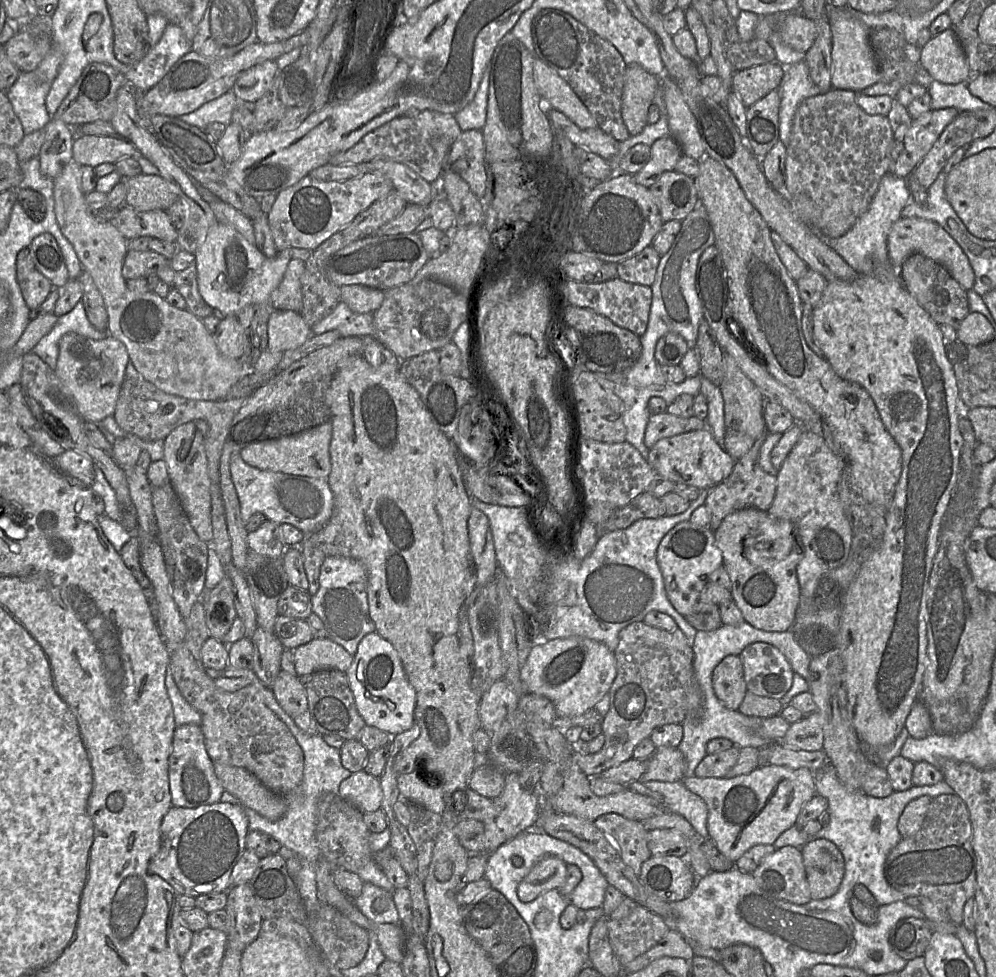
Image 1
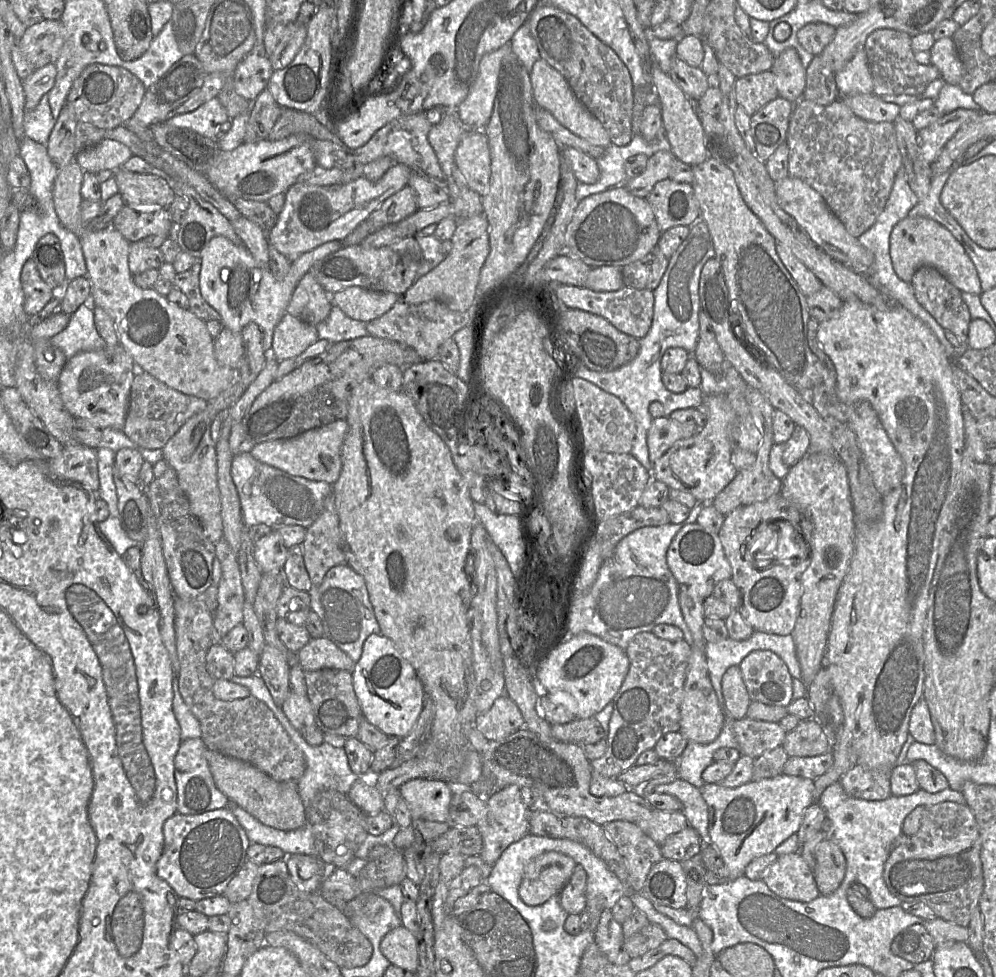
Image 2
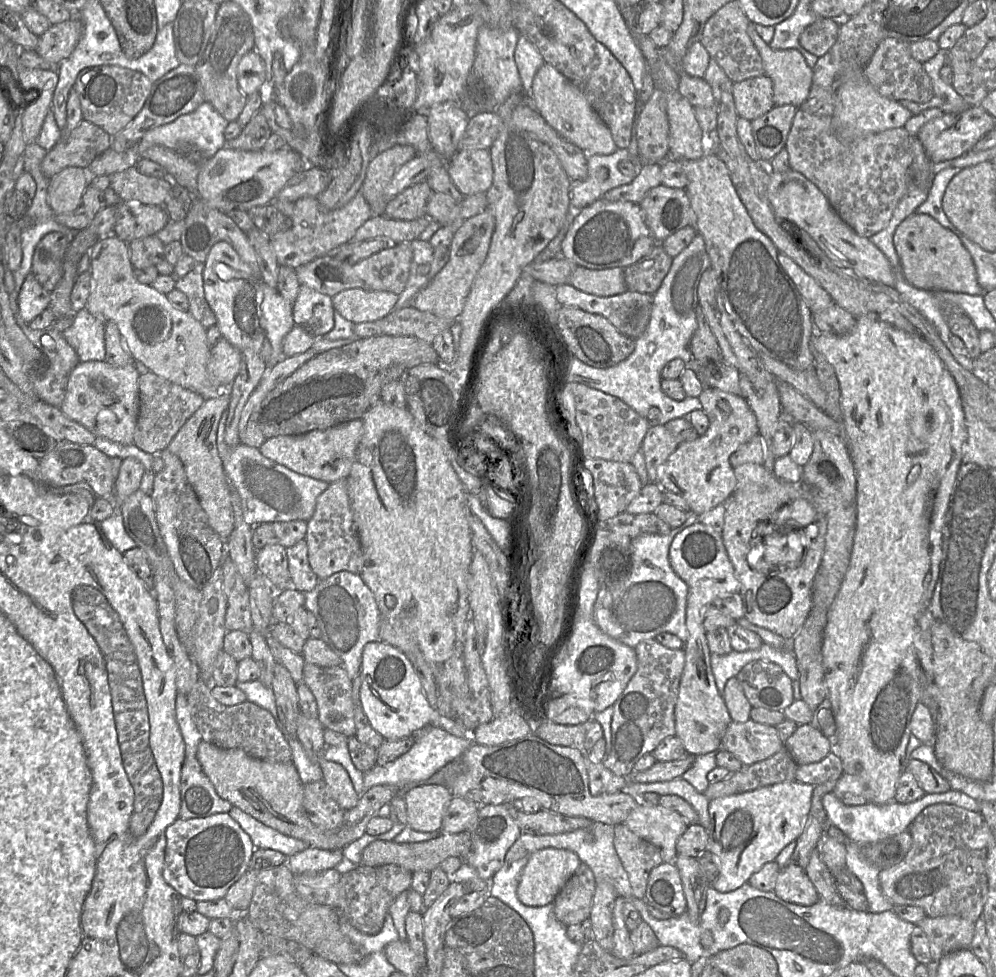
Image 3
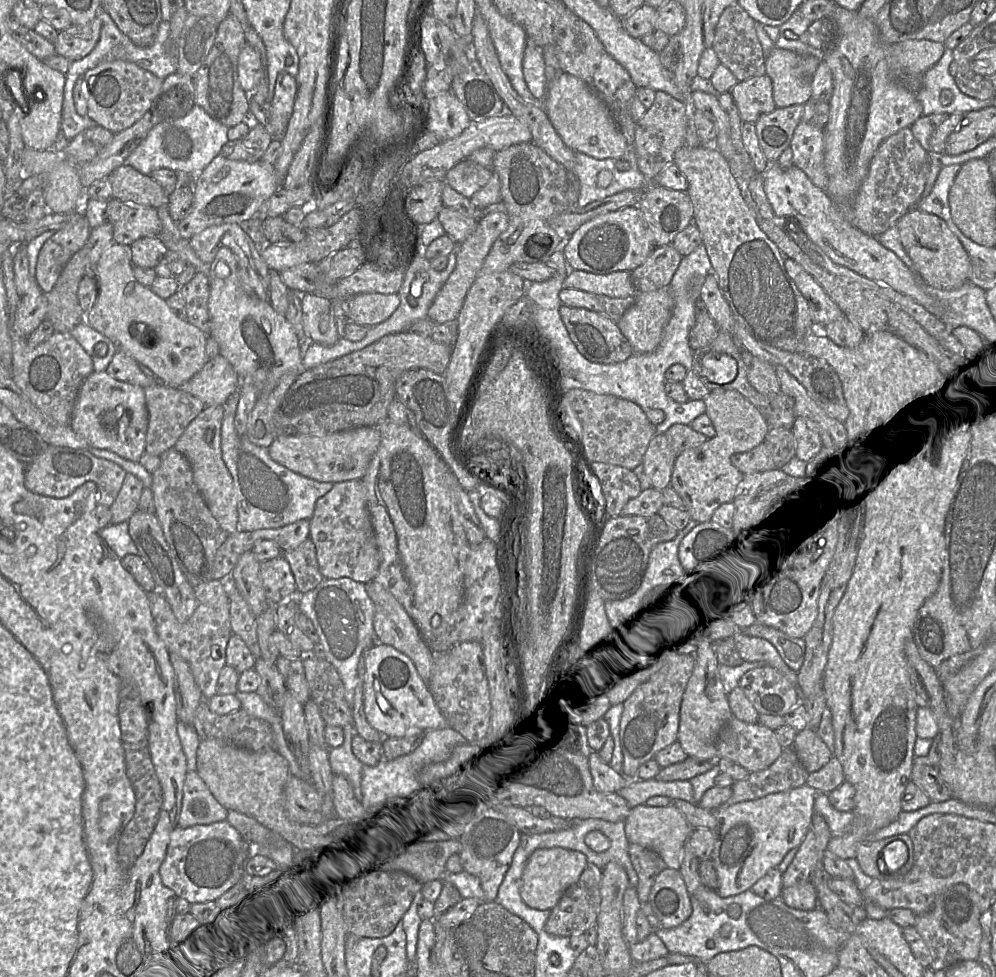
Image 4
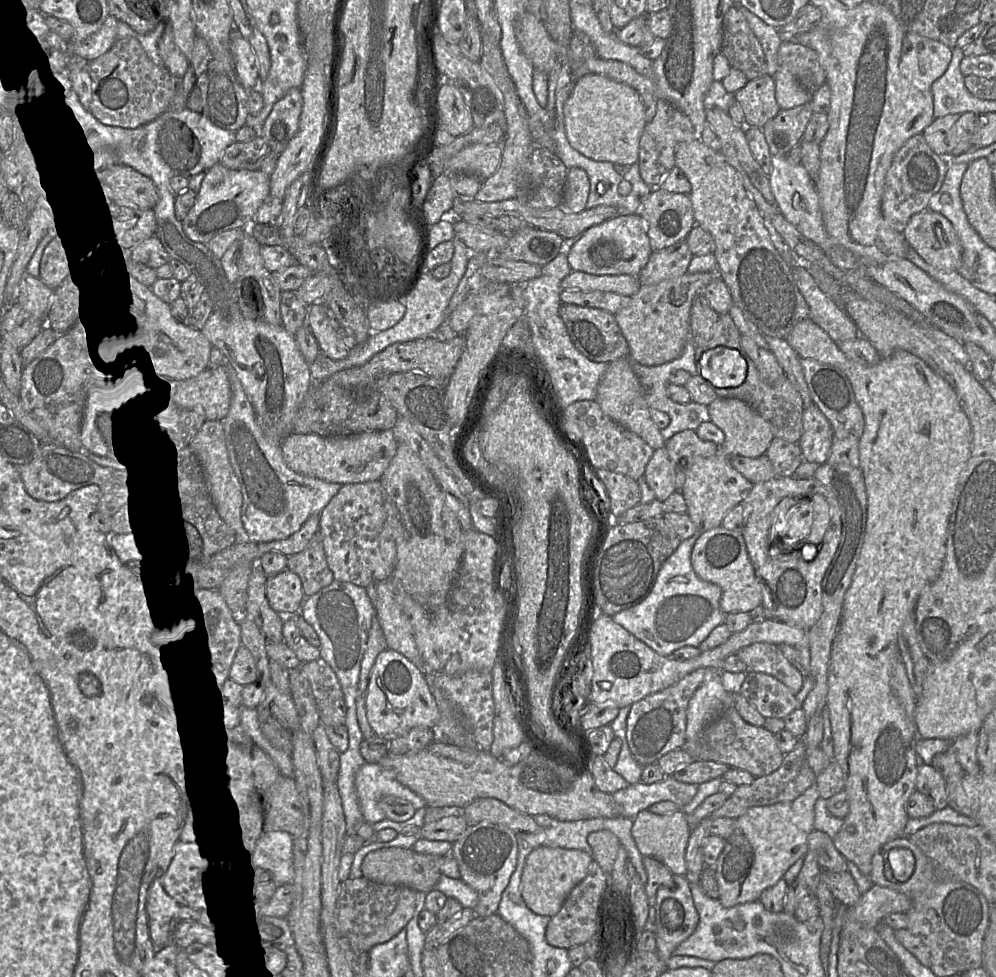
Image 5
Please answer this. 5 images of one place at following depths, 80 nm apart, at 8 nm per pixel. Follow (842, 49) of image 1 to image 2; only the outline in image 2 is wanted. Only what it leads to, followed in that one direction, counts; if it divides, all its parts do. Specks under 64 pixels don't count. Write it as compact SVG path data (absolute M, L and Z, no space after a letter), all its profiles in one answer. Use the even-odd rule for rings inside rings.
M860 48L846 65L834 74L839 97L873 93L873 79L866 51Z

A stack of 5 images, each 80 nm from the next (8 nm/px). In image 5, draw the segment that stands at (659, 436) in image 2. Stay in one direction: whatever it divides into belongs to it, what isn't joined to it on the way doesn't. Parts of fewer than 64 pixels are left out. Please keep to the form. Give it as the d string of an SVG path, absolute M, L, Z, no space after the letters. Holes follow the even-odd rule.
M665 446L654 450L644 478L656 499L662 503L675 492L674 471Z

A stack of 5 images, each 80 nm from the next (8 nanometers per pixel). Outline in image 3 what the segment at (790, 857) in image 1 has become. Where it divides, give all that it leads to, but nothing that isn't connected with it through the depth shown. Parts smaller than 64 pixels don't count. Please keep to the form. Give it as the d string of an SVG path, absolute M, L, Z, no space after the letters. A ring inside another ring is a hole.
M794 864L780 868L773 892L780 899L801 906L811 906L820 900L805 869Z

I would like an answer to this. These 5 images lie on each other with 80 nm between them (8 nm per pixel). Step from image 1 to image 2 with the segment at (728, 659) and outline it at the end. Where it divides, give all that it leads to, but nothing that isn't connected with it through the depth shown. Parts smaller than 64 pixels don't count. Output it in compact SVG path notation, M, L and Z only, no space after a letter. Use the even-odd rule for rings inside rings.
M739 666L729 667L722 677L725 714L733 720L746 717L751 702Z

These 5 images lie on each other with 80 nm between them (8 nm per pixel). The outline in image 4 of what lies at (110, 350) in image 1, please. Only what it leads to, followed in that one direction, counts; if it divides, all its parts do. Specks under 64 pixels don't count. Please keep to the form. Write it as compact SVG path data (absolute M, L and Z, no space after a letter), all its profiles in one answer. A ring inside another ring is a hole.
M94 371L82 383L73 409L70 426L90 446L110 450L124 459L140 462L145 454L148 429L148 411L144 388L117 380L106 371Z

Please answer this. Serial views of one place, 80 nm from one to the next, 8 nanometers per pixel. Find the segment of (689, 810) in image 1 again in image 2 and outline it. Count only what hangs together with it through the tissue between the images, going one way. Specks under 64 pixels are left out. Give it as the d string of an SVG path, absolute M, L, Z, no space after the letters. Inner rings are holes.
M678 778L672 783L654 786L653 792L669 794L676 797L682 803L681 812L687 818L688 825L697 831L705 844L710 844L708 806L698 788L691 785L689 782Z

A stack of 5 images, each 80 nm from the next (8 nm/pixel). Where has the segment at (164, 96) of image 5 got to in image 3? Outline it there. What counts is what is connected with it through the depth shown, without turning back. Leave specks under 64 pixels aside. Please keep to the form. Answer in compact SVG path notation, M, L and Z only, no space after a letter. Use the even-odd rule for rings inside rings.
M101 65L83 69L75 90L80 99L82 117L115 136L140 112L151 91L153 82L143 73L117 65Z

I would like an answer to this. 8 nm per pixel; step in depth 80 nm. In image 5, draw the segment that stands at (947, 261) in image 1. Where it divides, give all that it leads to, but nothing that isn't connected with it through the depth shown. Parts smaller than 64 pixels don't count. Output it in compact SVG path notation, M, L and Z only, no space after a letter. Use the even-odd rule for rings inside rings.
M928 209L914 214L903 235L909 247L935 269L958 270L962 246L950 221L941 214Z

